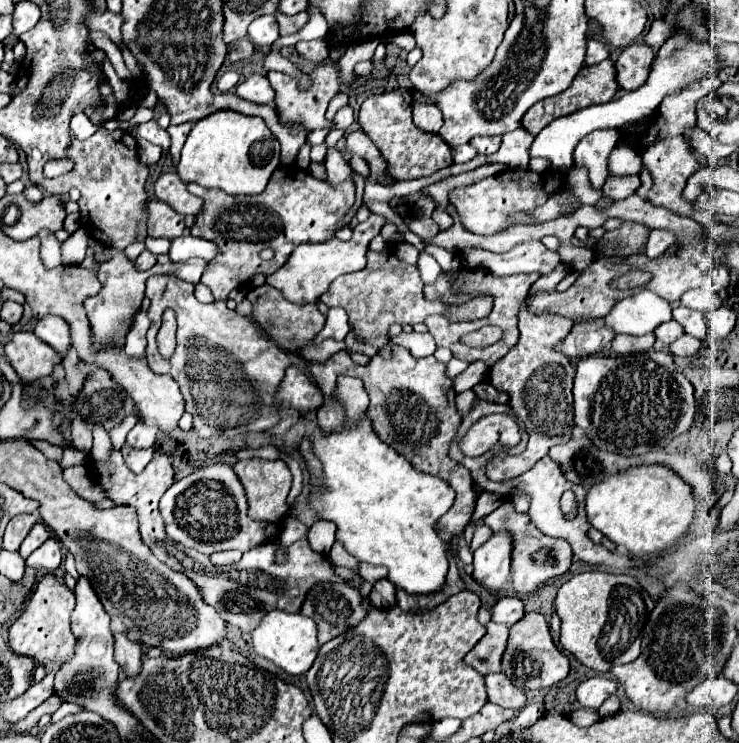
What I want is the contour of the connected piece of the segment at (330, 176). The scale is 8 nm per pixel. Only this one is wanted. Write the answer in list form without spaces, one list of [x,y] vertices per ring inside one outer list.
[[[335,146],[327,150],[324,163],[327,172],[326,181],[330,180],[330,184],[338,184],[338,182],[344,182],[346,178],[352,178],[354,176],[352,168],[342,158],[342,152]]]

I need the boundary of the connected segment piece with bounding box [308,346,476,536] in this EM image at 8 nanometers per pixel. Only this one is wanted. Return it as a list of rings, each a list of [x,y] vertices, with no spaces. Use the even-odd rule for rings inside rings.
[[[392,346],[390,358],[382,358],[378,354],[378,358],[372,358],[366,366],[356,364],[348,352],[334,354],[326,362],[308,362],[308,372],[314,376],[316,384],[324,390],[324,396],[326,396],[326,404],[318,412],[318,426],[326,432],[342,430],[344,407],[333,396],[336,374],[358,376],[364,382],[366,392],[370,396],[370,406],[366,414],[372,422],[374,432],[380,436],[380,440],[392,446],[400,456],[410,458],[410,464],[416,466],[418,470],[438,476],[454,488],[456,500],[452,508],[436,522],[434,528],[440,534],[450,532],[450,536],[456,536],[464,530],[464,526],[472,518],[476,494],[472,488],[470,472],[448,458],[448,448],[460,426],[462,416],[456,410],[456,404],[454,404],[456,392],[452,388],[452,380],[444,374],[444,368],[446,366],[440,364],[434,356],[414,358],[402,346]]]

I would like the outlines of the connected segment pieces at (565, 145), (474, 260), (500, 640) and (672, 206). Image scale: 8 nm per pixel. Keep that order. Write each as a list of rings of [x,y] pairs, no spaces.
[[[686,4],[686,8],[682,12],[678,12],[678,24],[686,30],[690,30],[694,34],[694,40],[686,38],[686,34],[676,34],[672,36],[670,40],[666,40],[666,44],[658,50],[658,56],[652,64],[652,72],[646,80],[644,86],[640,86],[638,90],[634,92],[626,92],[622,98],[618,100],[612,100],[608,104],[598,104],[598,106],[590,106],[590,108],[584,108],[584,110],[578,110],[574,114],[568,114],[568,116],[562,116],[554,122],[550,122],[534,140],[532,148],[530,148],[530,156],[536,158],[536,156],[542,156],[542,158],[548,158],[552,162],[552,168],[554,170],[568,170],[572,166],[572,152],[574,152],[574,146],[578,144],[578,138],[594,132],[594,130],[608,130],[608,128],[614,128],[618,130],[622,124],[626,122],[634,122],[638,118],[646,118],[646,116],[652,116],[656,112],[656,108],[660,106],[660,102],[684,88],[686,84],[694,82],[694,80],[700,80],[704,76],[708,76],[712,72],[712,68],[718,66],[718,56],[716,56],[716,50],[710,46],[708,38],[710,38],[710,30],[706,30],[706,26],[702,26],[702,22],[698,22],[698,18],[694,18],[694,4]]]
[[[540,240],[536,242],[520,242],[512,250],[496,254],[484,248],[464,248],[460,250],[460,260],[464,266],[476,268],[486,266],[492,274],[524,274],[524,272],[540,272],[548,274],[560,262],[560,256],[548,250]]]
[[[488,622],[486,636],[474,646],[474,650],[466,656],[466,664],[470,664],[480,674],[494,674],[500,672],[500,658],[506,650],[506,638],[508,638],[508,626]]]
[[[678,136],[678,138],[664,138],[664,140],[656,140],[652,146],[648,146],[642,154],[642,160],[644,164],[648,166],[650,174],[652,174],[652,180],[654,180],[654,186],[650,188],[648,192],[648,200],[654,204],[654,206],[664,206],[676,214],[682,214],[682,216],[688,216],[692,210],[694,210],[694,204],[690,202],[684,202],[680,198],[680,192],[684,190],[688,178],[698,172],[700,168],[700,162],[698,158],[694,156],[690,144],[686,142],[684,136]]]

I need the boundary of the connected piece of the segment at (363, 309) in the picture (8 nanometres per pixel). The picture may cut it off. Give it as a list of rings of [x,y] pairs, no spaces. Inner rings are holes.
[[[372,250],[368,252],[368,264],[364,270],[340,276],[334,280],[328,288],[326,294],[322,294],[322,302],[326,306],[342,306],[348,312],[350,326],[354,328],[356,336],[362,336],[366,344],[372,346],[386,346],[388,344],[388,328],[390,324],[418,324],[424,322],[426,316],[430,314],[440,314],[450,318],[452,322],[472,322],[486,318],[492,312],[492,296],[486,292],[478,292],[474,298],[470,298],[464,304],[451,305],[444,304],[442,300],[426,300],[422,294],[422,278],[418,274],[416,266],[410,266],[394,256],[392,250],[384,250],[382,254],[374,254]]]

